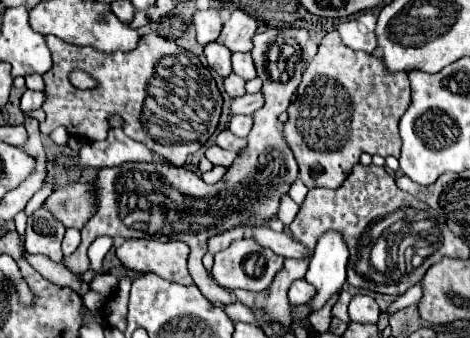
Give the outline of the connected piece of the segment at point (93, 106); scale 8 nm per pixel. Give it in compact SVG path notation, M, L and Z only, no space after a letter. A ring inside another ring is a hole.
M147 34L131 52L101 52L93 46L67 44L55 36L45 36L45 40L53 54L53 66L43 74L45 122L39 122L43 134L49 134L57 126L65 126L73 138L89 142L105 140L111 130L109 118L117 114L123 120L123 130L129 138L147 144L151 152L157 152L171 164L183 166L187 156L195 154L215 132L223 108L215 78L195 54L185 52L175 42L157 34ZM171 62L185 62L185 76L179 74L181 68L173 68ZM73 68L93 74L93 78L101 82L99 88L87 92L73 88L69 82L69 72ZM167 114L175 118L163 118ZM163 120L171 124L179 122L179 134L165 136L161 128Z

